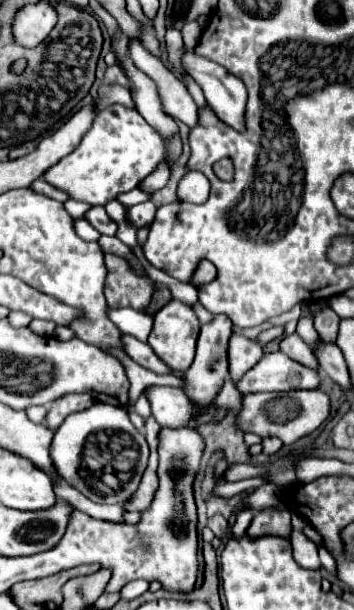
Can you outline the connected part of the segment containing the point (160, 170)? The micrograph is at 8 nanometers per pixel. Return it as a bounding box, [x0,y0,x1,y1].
[139,159,169,193]

